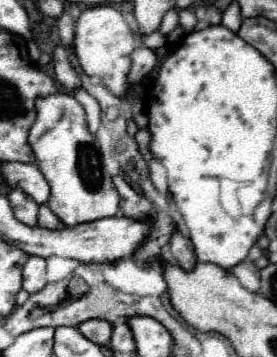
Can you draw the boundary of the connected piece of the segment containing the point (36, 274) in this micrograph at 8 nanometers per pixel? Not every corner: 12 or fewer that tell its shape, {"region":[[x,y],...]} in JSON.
{"region":[[30,257],[22,289],[32,295],[46,287],[46,259]]}

